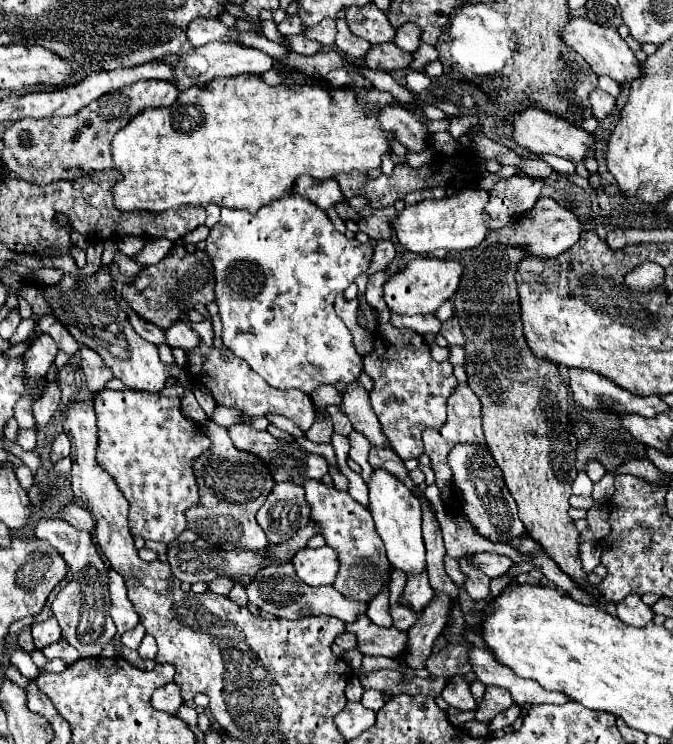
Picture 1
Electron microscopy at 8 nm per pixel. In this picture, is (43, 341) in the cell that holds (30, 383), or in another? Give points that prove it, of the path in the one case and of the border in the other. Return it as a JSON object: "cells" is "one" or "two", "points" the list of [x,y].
{"cells":"one","points":[[38,362]]}

